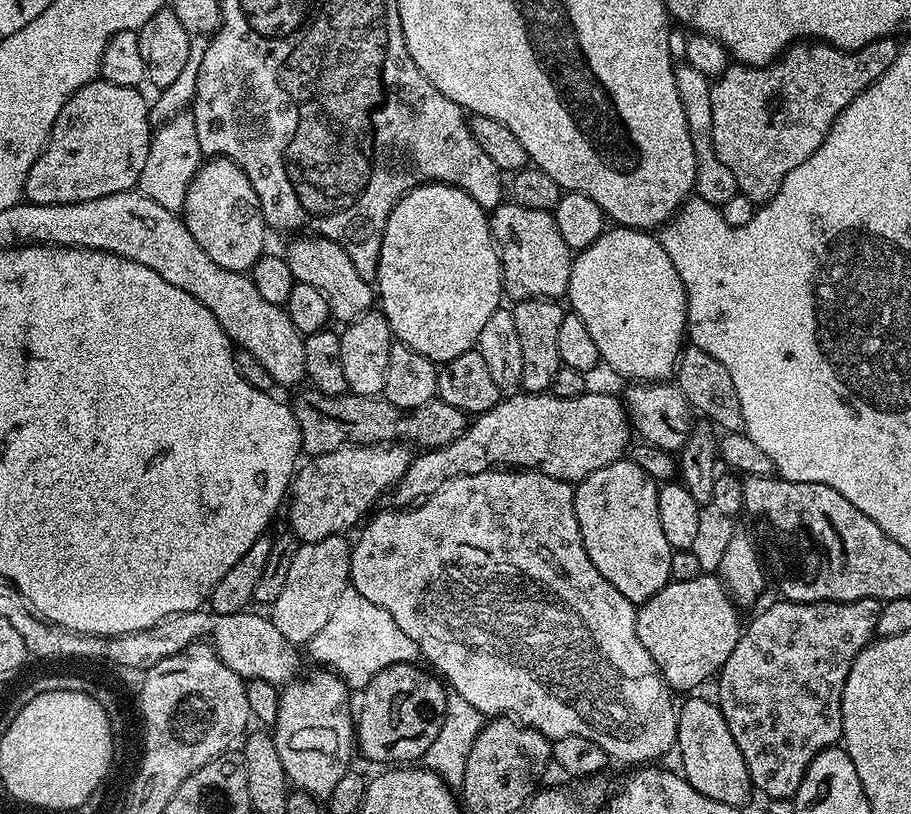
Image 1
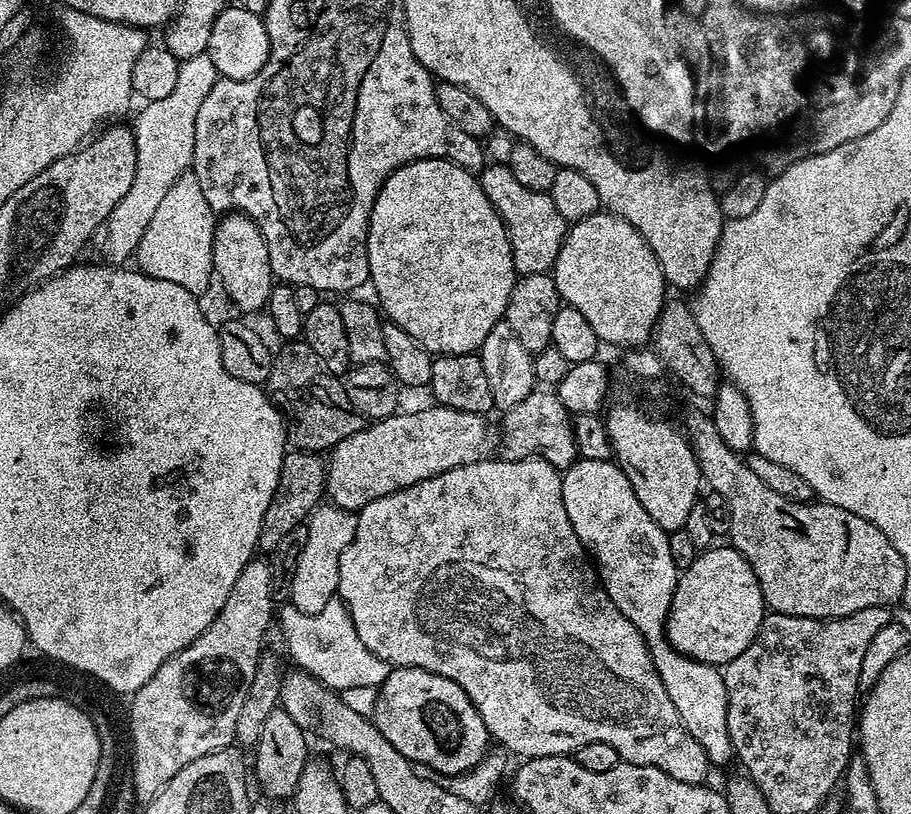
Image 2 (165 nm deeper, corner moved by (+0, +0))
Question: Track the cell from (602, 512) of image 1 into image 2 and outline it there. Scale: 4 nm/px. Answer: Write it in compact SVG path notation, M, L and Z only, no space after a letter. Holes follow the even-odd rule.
M577 458L571 466L563 469L562 502L566 502L566 518L570 518L574 534L578 534L585 552L594 561L594 567L610 602L614 602L614 606L618 606L618 610L622 610L622 614L626 614L626 618L634 622L638 634L642 634L650 658L654 662L654 670L658 670L658 678L662 678L662 686L666 686L666 694L670 694L670 702L674 702L674 710L678 710L682 726L688 731L690 738L694 738L694 742L702 746L709 765L733 763L730 730L726 726L728 699L723 671L715 664L703 664L674 651L666 639L664 621L668 619L678 575L674 558L670 558L668 533L657 526L650 514L646 514L642 502L638 502L638 494L634 494L634 486L630 486L630 478L626 478L624 471L612 460Z

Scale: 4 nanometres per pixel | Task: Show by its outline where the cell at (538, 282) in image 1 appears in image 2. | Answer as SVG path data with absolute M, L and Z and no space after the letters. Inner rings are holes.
M489 163L479 172L478 179L486 198L490 198L494 210L500 215L508 231L517 277L551 273L556 265L558 250L562 250L564 236L570 227L568 221L562 218L562 214L558 214L551 195L520 185L514 179L514 174L510 174L507 163Z

